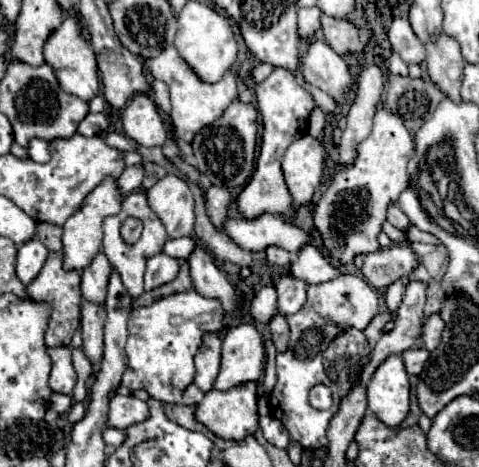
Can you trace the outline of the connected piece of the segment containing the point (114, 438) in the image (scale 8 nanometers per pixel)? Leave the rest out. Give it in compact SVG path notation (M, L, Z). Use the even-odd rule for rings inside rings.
M110 427L108 431L104 431L104 443L106 443L108 451L118 449L118 447L124 443L124 439L126 439L126 431L122 431L122 429Z

